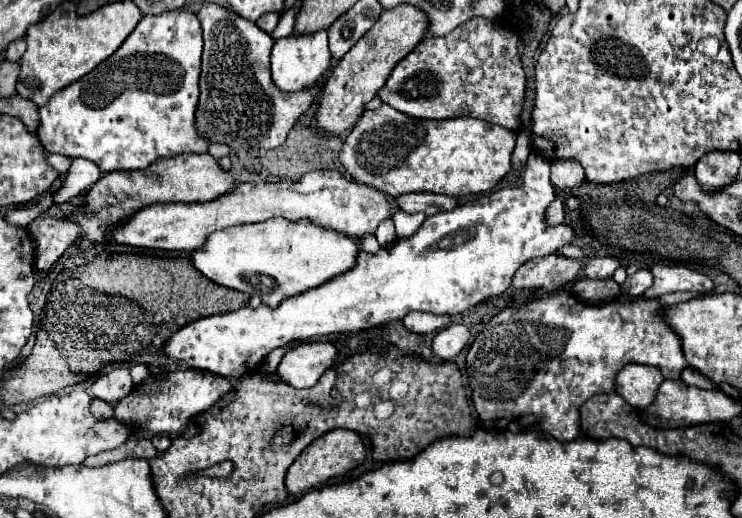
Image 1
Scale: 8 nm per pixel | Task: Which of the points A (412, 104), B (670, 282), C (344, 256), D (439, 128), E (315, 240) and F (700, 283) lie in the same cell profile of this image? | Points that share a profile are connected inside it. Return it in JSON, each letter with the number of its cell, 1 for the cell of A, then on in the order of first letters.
{"A":1,"B":2,"C":3,"D":4,"E":3,"F":2}

